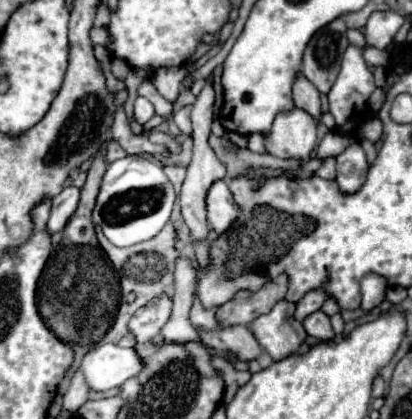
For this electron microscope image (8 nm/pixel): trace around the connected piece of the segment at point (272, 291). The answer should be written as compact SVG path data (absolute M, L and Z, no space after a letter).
M281 275L275 281L269 281L261 291L247 293L239 291L229 303L217 309L217 321L221 327L233 327L233 325L247 325L253 323L257 317L269 313L277 301L285 297L287 291L287 277Z

